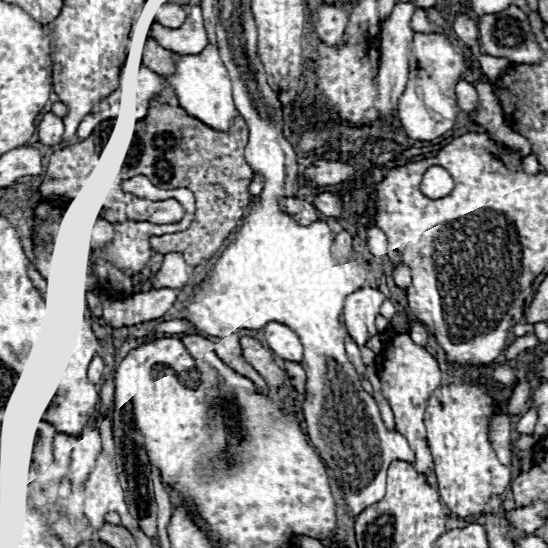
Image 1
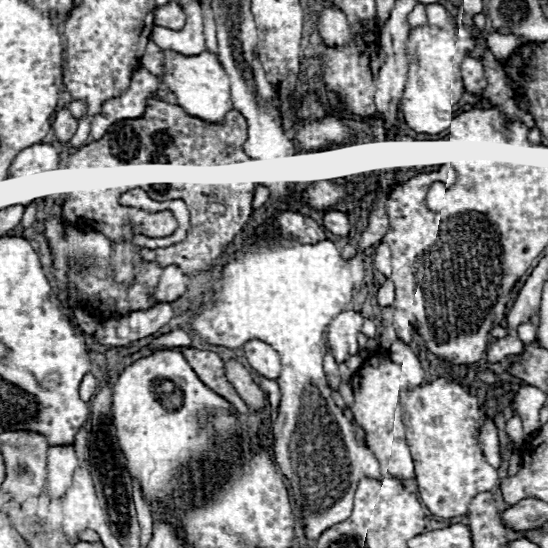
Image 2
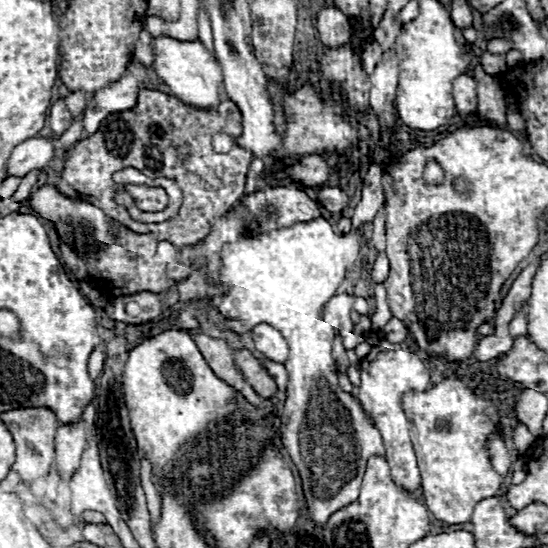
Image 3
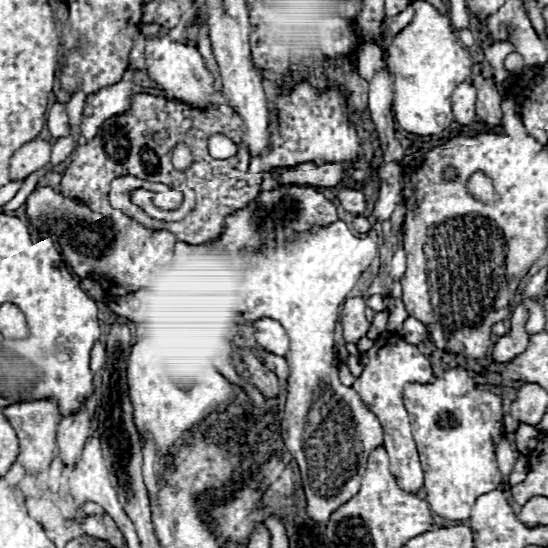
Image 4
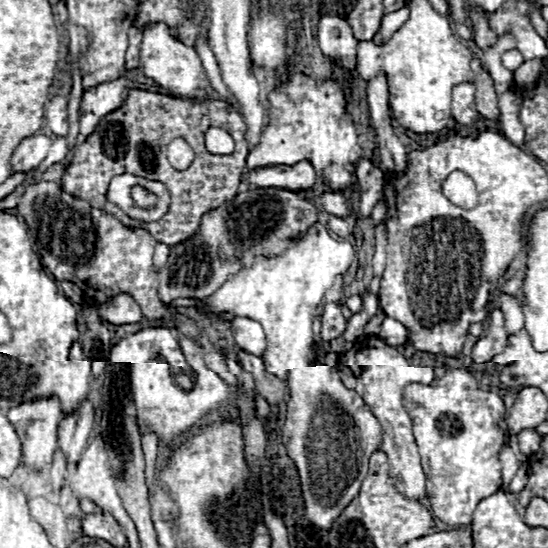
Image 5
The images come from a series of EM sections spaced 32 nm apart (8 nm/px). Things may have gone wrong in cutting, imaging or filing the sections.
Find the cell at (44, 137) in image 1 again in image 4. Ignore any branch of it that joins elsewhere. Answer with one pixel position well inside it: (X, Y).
(58, 121)

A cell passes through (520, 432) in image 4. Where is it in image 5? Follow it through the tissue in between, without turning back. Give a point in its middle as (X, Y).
(530, 440)

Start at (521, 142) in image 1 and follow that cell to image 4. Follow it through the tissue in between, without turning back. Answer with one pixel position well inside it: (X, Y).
(489, 101)

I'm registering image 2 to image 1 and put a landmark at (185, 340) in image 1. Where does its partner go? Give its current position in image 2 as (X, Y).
(185, 353)

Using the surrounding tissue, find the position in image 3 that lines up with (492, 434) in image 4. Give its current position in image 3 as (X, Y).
(489, 439)

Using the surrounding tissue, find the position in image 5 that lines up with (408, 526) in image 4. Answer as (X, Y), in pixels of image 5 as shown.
(410, 529)

